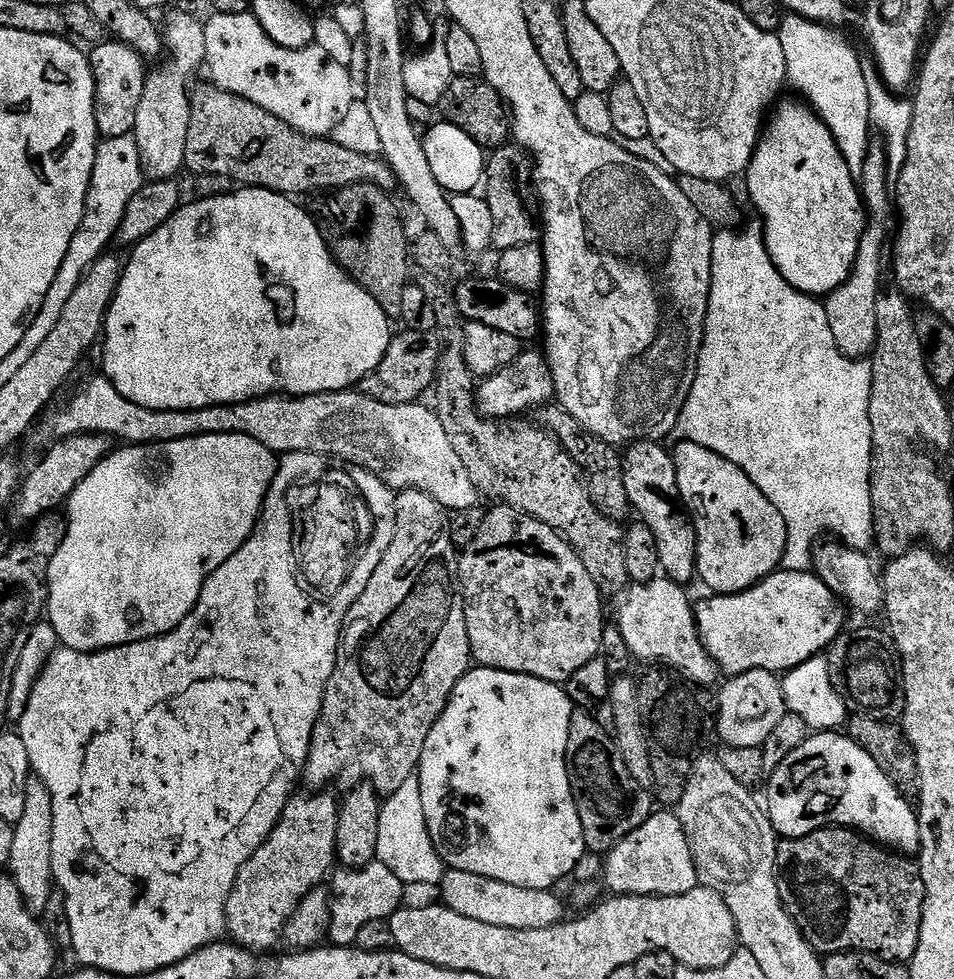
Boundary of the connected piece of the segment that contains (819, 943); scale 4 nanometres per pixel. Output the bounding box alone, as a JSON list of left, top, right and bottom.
[776,828,924,962]

